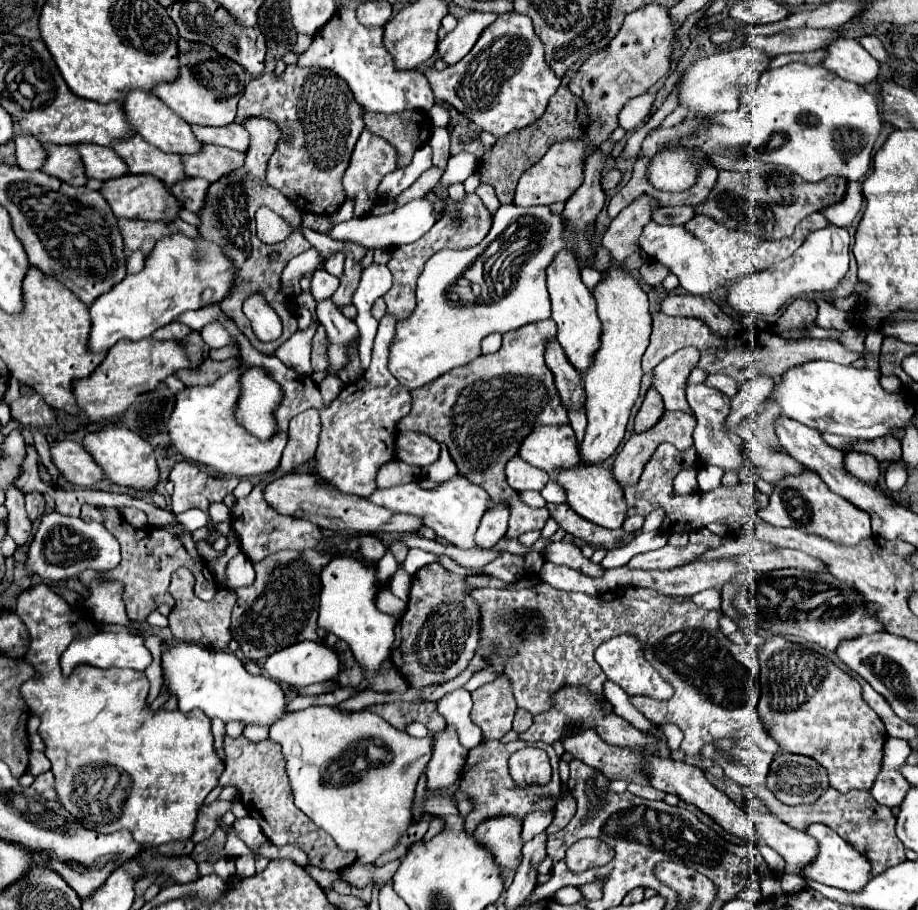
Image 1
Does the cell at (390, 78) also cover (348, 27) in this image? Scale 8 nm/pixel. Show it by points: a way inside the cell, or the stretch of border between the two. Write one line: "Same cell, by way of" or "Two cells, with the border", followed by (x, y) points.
Same cell, by way of (373, 78), (347, 46)

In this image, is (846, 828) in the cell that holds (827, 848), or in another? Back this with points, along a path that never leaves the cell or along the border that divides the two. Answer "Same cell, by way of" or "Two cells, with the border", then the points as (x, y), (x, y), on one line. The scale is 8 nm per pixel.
Two cells, with the border (803, 830), (809, 824), (821, 823), (836, 831), (844, 841), (852, 845), (858, 853), (861, 853), (861, 856), (868, 858), (871, 865), (871, 877)

